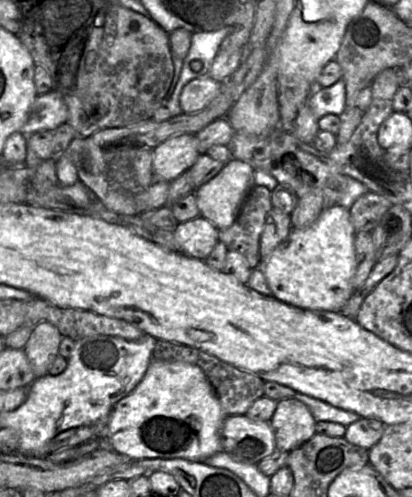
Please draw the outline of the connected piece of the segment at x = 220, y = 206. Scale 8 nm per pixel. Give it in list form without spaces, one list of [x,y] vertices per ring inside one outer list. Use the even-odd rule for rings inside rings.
[[[232,159],[207,183],[195,191],[200,216],[212,222],[218,230],[225,229],[236,220],[242,205],[255,186],[254,168],[248,163]]]

